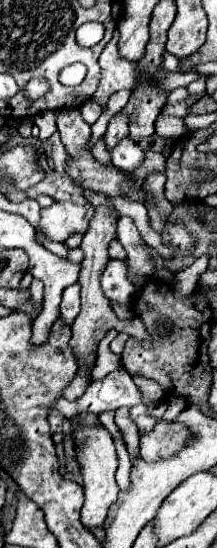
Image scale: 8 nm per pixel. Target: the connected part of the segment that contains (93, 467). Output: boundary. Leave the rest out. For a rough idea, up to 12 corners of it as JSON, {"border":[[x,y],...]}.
{"border":[[70,419],[84,479],[84,527],[118,499],[118,455],[100,423]]}

